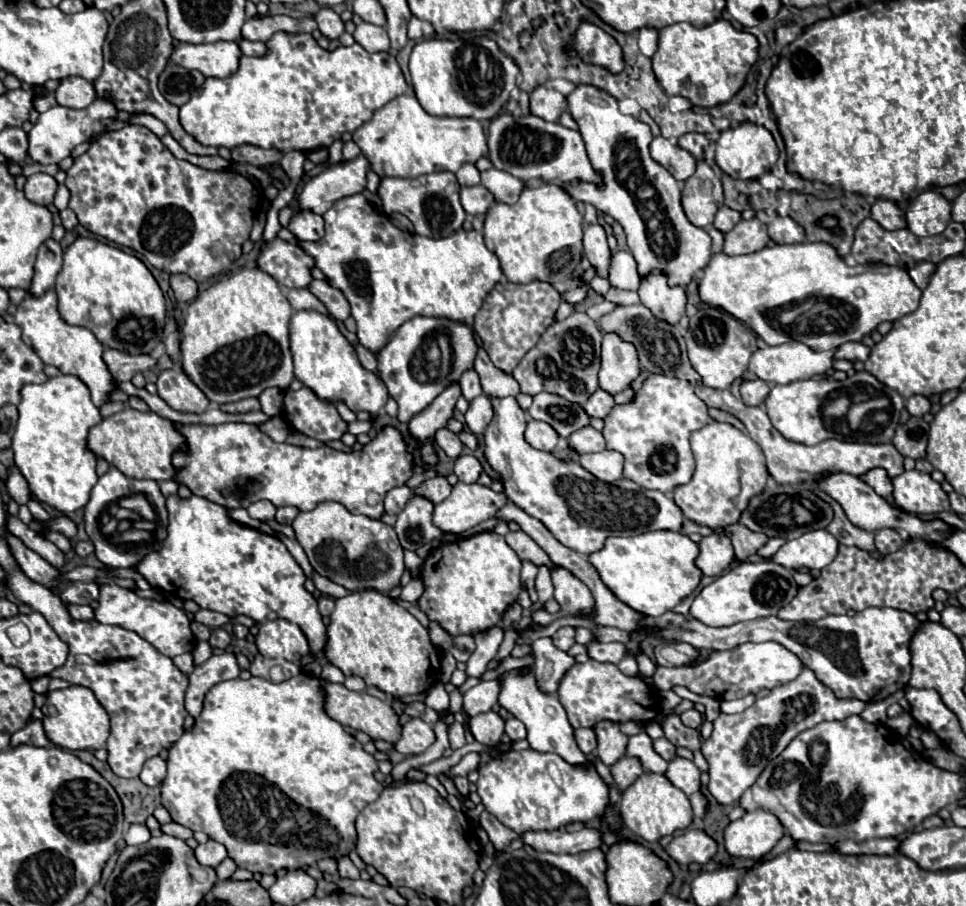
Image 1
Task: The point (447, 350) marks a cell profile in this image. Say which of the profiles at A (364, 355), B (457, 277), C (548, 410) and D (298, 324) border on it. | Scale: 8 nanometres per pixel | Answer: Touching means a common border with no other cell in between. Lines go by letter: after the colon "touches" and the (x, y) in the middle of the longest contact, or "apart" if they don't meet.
A: touches (376, 364)
B: touches (427, 316)
C: apart
D: touches (383, 384)

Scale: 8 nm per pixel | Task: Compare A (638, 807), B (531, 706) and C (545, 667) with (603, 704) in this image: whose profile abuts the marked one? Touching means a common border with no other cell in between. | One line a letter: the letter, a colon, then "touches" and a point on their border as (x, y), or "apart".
A: apart
B: touches (565, 712)
C: touches (563, 677)

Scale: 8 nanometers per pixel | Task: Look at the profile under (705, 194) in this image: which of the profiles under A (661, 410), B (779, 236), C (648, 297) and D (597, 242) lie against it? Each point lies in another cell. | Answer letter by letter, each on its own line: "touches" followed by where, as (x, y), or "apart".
A: apart
B: apart
C: apart
D: apart

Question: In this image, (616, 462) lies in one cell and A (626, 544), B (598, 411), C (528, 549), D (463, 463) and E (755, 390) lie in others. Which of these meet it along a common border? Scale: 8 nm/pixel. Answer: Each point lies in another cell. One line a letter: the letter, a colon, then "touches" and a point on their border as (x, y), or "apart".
A: apart
B: apart
C: apart
D: apart
E: apart

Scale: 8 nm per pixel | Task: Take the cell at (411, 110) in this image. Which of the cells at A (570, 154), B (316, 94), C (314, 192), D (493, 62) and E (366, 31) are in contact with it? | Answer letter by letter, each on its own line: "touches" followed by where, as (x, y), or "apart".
A: touches (487, 144)
B: touches (380, 108)
C: touches (366, 159)
D: touches (442, 115)
E: apart

